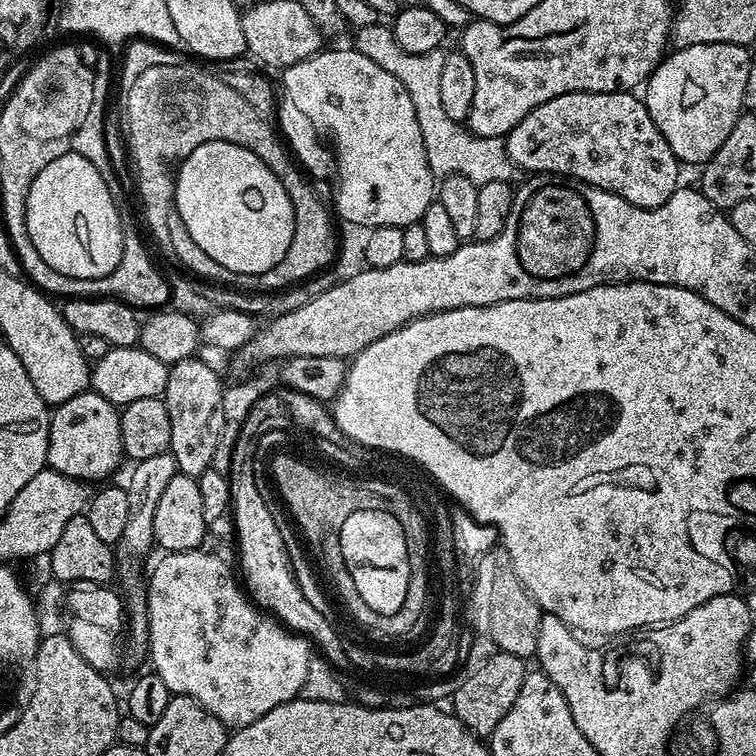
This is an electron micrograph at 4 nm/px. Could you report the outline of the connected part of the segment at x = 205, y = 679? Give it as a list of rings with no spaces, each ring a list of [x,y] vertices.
[[[195,548],[189,552],[170,552],[161,555],[162,558],[157,562],[152,577],[146,580],[146,595],[148,598],[148,642],[146,651],[152,655],[151,667],[158,674],[158,678],[162,678],[162,682],[166,682],[166,686],[172,691],[173,696],[194,698],[194,702],[198,702],[203,708],[210,710],[210,714],[214,714],[214,718],[222,721],[224,727],[229,730],[245,728],[250,726],[250,722],[258,722],[258,718],[262,718],[262,714],[270,714],[270,710],[274,710],[274,706],[282,706],[286,702],[299,697],[302,686],[306,682],[308,663],[314,659],[314,648],[305,637],[285,628],[276,617],[268,615],[267,612],[257,608],[252,603],[247,591],[242,587],[241,581],[235,575],[232,577],[228,573],[229,561],[225,557],[217,556],[215,551],[212,550],[204,551]]]

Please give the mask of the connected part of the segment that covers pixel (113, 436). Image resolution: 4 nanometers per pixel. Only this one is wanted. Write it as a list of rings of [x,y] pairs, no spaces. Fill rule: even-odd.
[[[91,390],[55,405],[48,421],[47,467],[85,482],[104,480],[124,456],[120,413],[117,405]]]

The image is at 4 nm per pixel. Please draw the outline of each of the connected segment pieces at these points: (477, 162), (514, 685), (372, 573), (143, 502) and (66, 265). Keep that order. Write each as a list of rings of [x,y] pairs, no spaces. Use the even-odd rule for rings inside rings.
[[[377,22],[374,26],[362,26],[355,29],[357,52],[366,54],[382,70],[394,74],[402,86],[406,86],[406,94],[410,94],[410,102],[414,102],[414,114],[418,118],[418,130],[422,130],[422,142],[426,146],[426,158],[430,162],[433,177],[443,178],[450,174],[462,174],[462,178],[470,178],[470,182],[482,185],[486,182],[512,182],[518,175],[516,164],[510,158],[505,137],[486,138],[469,132],[463,123],[454,121],[442,110],[442,102],[438,102],[438,82],[442,75],[442,62],[446,52],[444,48],[430,50],[430,54],[410,54],[394,42],[394,34],[387,23]]]
[[[495,651],[490,658],[482,664],[475,675],[462,680],[452,697],[452,712],[470,731],[481,738],[491,737],[492,732],[506,716],[506,710],[510,710],[518,693],[522,688],[522,682],[528,673],[528,666],[523,657],[505,652]]]
[[[359,508],[350,514],[350,518],[346,518],[346,522],[342,522],[338,530],[338,543],[355,592],[378,615],[392,614],[395,605],[405,598],[410,583],[406,535],[398,519],[382,510]]]
[[[171,451],[154,454],[154,458],[135,461],[131,467],[132,473],[129,474],[128,481],[126,481],[128,497],[130,498],[130,511],[128,511],[126,531],[122,533],[122,538],[114,555],[118,561],[119,575],[125,576],[125,586],[136,588],[139,584],[141,587],[142,584],[142,580],[136,577],[140,572],[140,559],[148,551],[153,551],[154,548],[152,539],[154,534],[154,506],[162,499],[162,493],[166,491],[170,478],[174,478],[178,473],[176,471],[176,460],[172,457]]]
[[[67,152],[54,158],[54,162],[34,178],[26,206],[30,242],[34,242],[34,250],[38,250],[46,266],[59,268],[70,278],[87,280],[102,278],[118,266],[126,231],[126,225],[120,221],[121,209],[114,202],[102,174],[98,174],[96,167],[82,158],[82,154]]]

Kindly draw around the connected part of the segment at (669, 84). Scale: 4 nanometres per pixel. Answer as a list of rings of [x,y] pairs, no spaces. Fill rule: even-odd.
[[[743,44],[677,48],[669,51],[648,77],[642,99],[654,126],[658,126],[681,165],[703,165],[734,130],[734,122],[744,108],[746,78],[753,63],[748,51]]]

